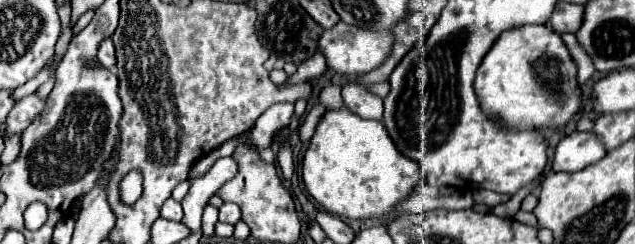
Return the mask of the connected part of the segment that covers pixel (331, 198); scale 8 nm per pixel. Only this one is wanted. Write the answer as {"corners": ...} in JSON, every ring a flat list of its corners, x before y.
{"corners":[[337,108,327,110,315,128,311,144,303,156,303,180,309,194,327,212,339,214,343,218,377,218,389,214,397,202,413,192,413,184,421,180,421,170,417,168,417,164,413,164,413,160,401,156,383,122,361,118,347,108]]}

